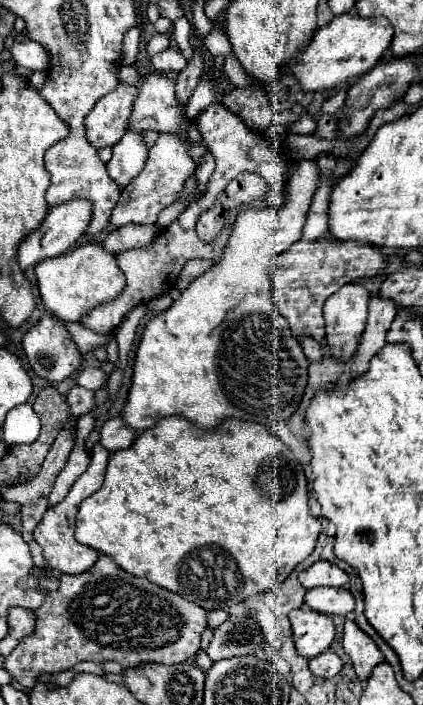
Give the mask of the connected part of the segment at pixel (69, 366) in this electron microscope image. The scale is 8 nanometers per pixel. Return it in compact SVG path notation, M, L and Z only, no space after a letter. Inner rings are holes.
M46 314L42 316L24 336L22 340L22 346L24 346L24 352L26 352L26 358L32 366L32 370L40 376L40 378L46 378L50 382L62 382L66 378L72 376L74 370L80 368L80 362L82 362L82 354L78 350L78 346L74 344L74 340L70 338L70 334L66 332L62 320L58 320L56 316L52 314Z

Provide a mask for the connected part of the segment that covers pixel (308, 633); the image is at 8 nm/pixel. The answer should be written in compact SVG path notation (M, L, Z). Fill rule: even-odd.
M292 610L290 622L296 650L308 660L322 654L334 640L334 624L328 614L314 610Z

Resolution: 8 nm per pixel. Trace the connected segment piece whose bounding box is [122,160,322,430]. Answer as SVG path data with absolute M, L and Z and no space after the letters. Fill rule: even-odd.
M298 160L294 162L294 166L290 166L288 170L288 176L286 176L286 190L284 190L284 198L282 198L282 206L280 208L246 208L242 210L238 216L236 216L236 222L232 226L232 232L230 232L230 238L228 238L228 244L222 252L222 258L212 266L208 268L202 276L198 276L180 296L180 300L176 300L166 312L162 312L160 316L152 318L142 334L142 340L140 340L140 346L138 346L138 352L136 352L136 362L134 362L134 376L132 376L132 388L130 388L130 394L128 394L128 402L126 402L126 408L124 408L124 422L126 426L130 428L136 428L136 430L148 430L152 428L160 418L166 418L166 416L172 416L172 414L178 414L178 416L184 416L186 420L190 420L192 424L204 428L204 430L214 430L218 428L226 418L238 418L238 420L248 420L248 422L258 422L262 426L272 426L274 422L278 420L288 420L302 396L304 396L304 390L306 390L306 384L308 384L308 358L304 356L298 340L294 340L294 336L290 336L290 328L286 324L286 320L282 320L282 316L278 316L278 310L274 308L274 302L272 302L272 296L270 296L270 262L286 252L286 248L290 248L294 242L302 240L302 228L304 228L304 222L306 222L306 216L308 216L308 210L310 210L310 204L312 204L312 198L314 198L314 192L316 188L320 186L320 168L316 164L316 160Z

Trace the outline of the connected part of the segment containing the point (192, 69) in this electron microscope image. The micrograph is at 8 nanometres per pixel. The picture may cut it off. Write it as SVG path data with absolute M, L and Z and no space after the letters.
M194 54L188 66L178 74L178 80L176 80L176 98L178 98L178 104L182 104L182 108L186 108L188 98L192 96L202 74L204 74L204 60L200 54Z

